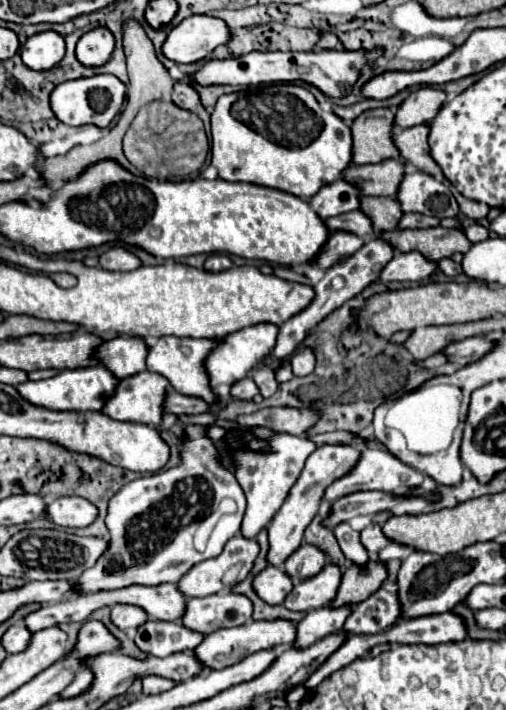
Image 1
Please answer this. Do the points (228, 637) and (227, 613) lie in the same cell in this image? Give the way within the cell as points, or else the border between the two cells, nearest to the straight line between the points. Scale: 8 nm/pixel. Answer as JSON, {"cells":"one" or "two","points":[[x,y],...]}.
{"cells":"two","points":[[204,637],[211,634],[211,632],[216,632],[217,630],[222,630],[223,628],[234,628],[243,626],[243,624],[250,622],[252,619]]}

